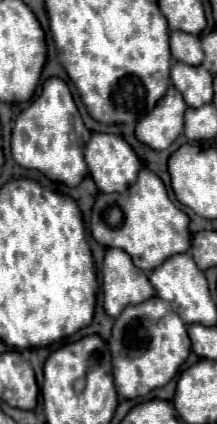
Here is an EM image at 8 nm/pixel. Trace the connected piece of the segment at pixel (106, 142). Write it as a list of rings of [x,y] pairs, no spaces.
[[[91,134],[85,146],[85,162],[101,192],[123,192],[135,182],[141,160],[117,134]]]

